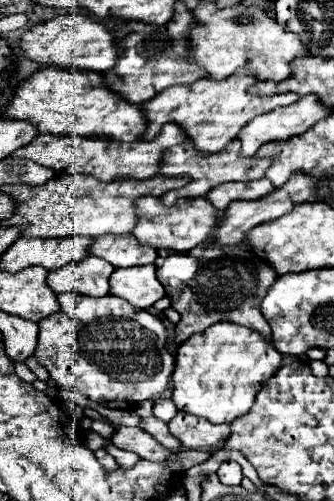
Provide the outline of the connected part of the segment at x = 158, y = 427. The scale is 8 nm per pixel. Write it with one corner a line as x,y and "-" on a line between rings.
154,415
142,419
142,429
148,431
158,443
162,443
164,447
168,447
168,451
176,453
176,451
182,449
182,443
178,443
178,439
174,439
174,435
168,433
166,423
162,423
160,419
154,419

